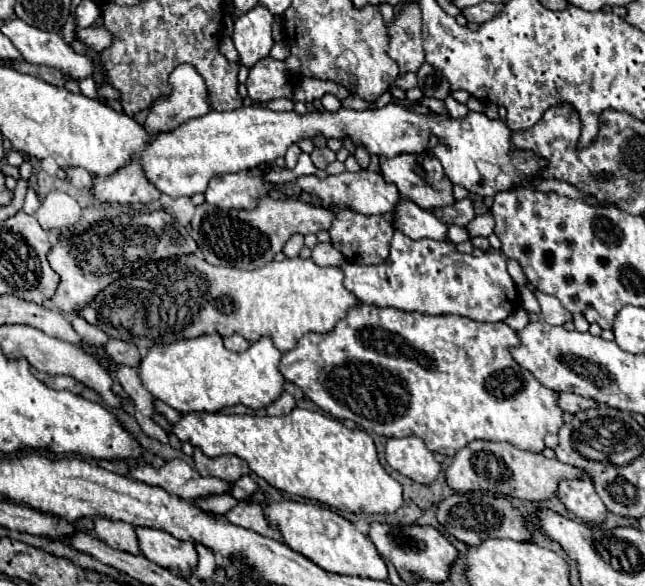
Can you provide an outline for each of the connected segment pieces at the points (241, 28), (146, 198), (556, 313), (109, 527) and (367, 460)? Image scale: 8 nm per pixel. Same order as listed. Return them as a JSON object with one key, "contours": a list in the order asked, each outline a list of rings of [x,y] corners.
{"contours":[[[[254,6],[248,14],[242,14],[234,20],[232,40],[240,54],[242,66],[252,68],[258,60],[270,54],[274,46],[272,20],[274,16],[262,6]]],[[[136,162],[120,168],[108,178],[96,178],[92,192],[100,202],[108,204],[146,204],[160,198],[160,192],[144,178],[142,168]]],[[[534,292],[534,296],[536,296],[536,300],[540,302],[540,308],[542,308],[542,318],[544,318],[544,322],[548,322],[548,324],[564,324],[564,322],[568,322],[568,320],[572,320],[572,314],[554,298],[554,296],[550,296],[550,294],[544,294],[544,292]]],[[[96,518],[92,534],[116,550],[140,554],[134,526],[128,526],[128,522],[112,522],[108,518]]],[[[294,408],[288,416],[236,416],[236,414],[208,414],[208,412],[188,412],[180,422],[170,424],[160,412],[152,414],[152,420],[162,426],[168,434],[178,436],[180,442],[190,442],[200,448],[208,458],[222,454],[234,454],[248,462],[250,470],[264,478],[270,486],[286,492],[290,496],[302,496],[328,504],[334,510],[354,512],[354,514],[392,514],[402,506],[402,486],[386,474],[380,466],[372,438],[364,430],[348,430],[336,418],[324,416],[320,412],[310,412]]]]}

